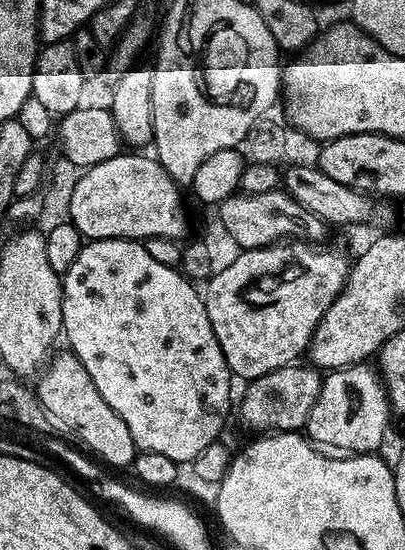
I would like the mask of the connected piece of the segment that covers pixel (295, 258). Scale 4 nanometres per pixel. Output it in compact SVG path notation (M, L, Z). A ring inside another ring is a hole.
M284 240L274 246L236 253L236 258L206 283L207 315L221 344L227 366L236 379L260 378L282 366L298 363L308 353L317 324L333 300L347 284L349 258L343 250L334 250L306 240Z

